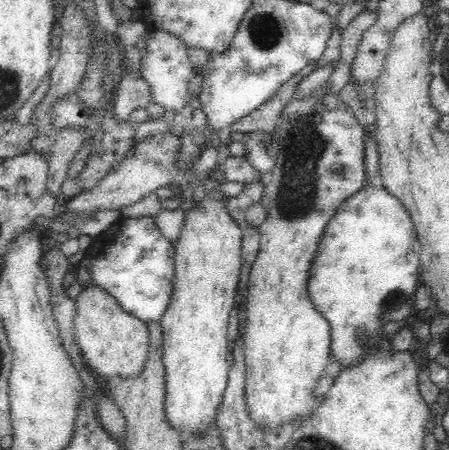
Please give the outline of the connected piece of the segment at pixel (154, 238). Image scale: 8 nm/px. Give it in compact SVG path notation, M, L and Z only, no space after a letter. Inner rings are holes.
M151 216L138 218L120 218L109 230L94 238L93 243L86 249L83 258L73 267L76 281L81 288L97 286L113 296L117 304L125 312L149 325L159 322L172 300L172 291L176 278L174 272L175 249L159 232L157 224Z

